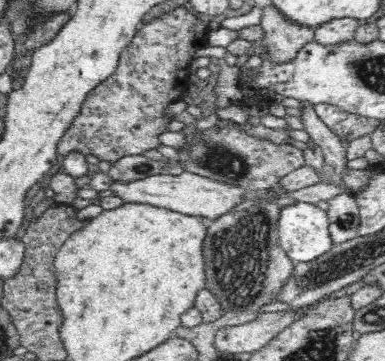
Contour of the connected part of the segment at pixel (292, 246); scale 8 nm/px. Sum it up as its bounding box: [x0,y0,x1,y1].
[278,201,335,263]

